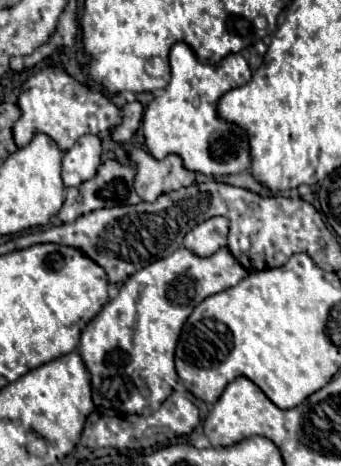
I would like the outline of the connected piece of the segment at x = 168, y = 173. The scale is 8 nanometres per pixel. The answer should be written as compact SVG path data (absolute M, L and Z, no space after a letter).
M131 149L129 159L135 163L133 187L143 201L155 201L161 193L187 187L195 181L195 173L183 167L179 155L155 159L143 149Z

